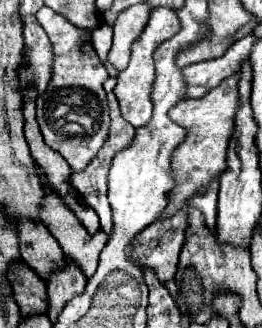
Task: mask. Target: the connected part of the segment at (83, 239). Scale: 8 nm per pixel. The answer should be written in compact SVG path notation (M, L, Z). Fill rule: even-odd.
M37 168L37 176L41 176L41 186L45 188L45 204L41 204L41 222L57 238L57 242L61 244L61 250L79 264L79 268L85 272L87 278L91 278L97 270L99 254L101 254L103 246L107 244L109 236L105 236L105 232L101 232L101 228L97 234L85 232L85 226L77 220L77 216L73 216L73 212L69 212L69 208L65 208L65 204L61 204L61 200L57 200L57 192L49 192L49 184L45 184L45 174L41 172L41 168Z

